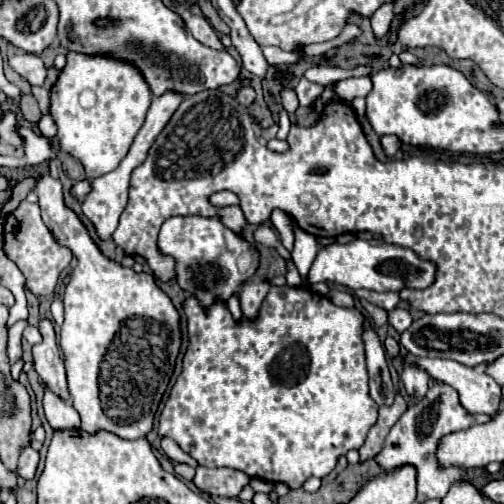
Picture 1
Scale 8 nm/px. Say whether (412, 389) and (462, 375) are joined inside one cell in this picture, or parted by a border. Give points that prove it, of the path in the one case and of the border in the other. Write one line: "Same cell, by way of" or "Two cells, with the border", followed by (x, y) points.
Two cells, with the border (405, 364), (414, 363), (420, 366), (420, 368), (424, 368), (424, 370), (426, 370), (426, 372), (428, 372), (428, 374), (430, 375), (432, 381)

